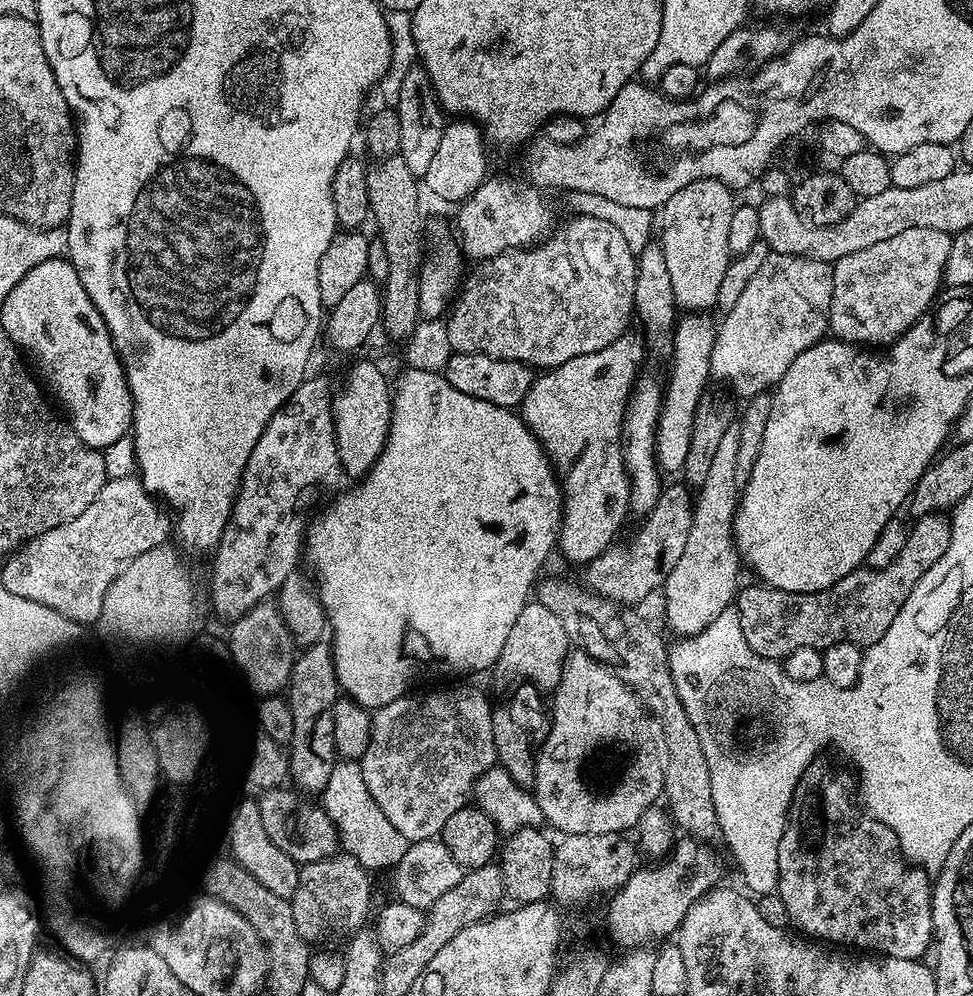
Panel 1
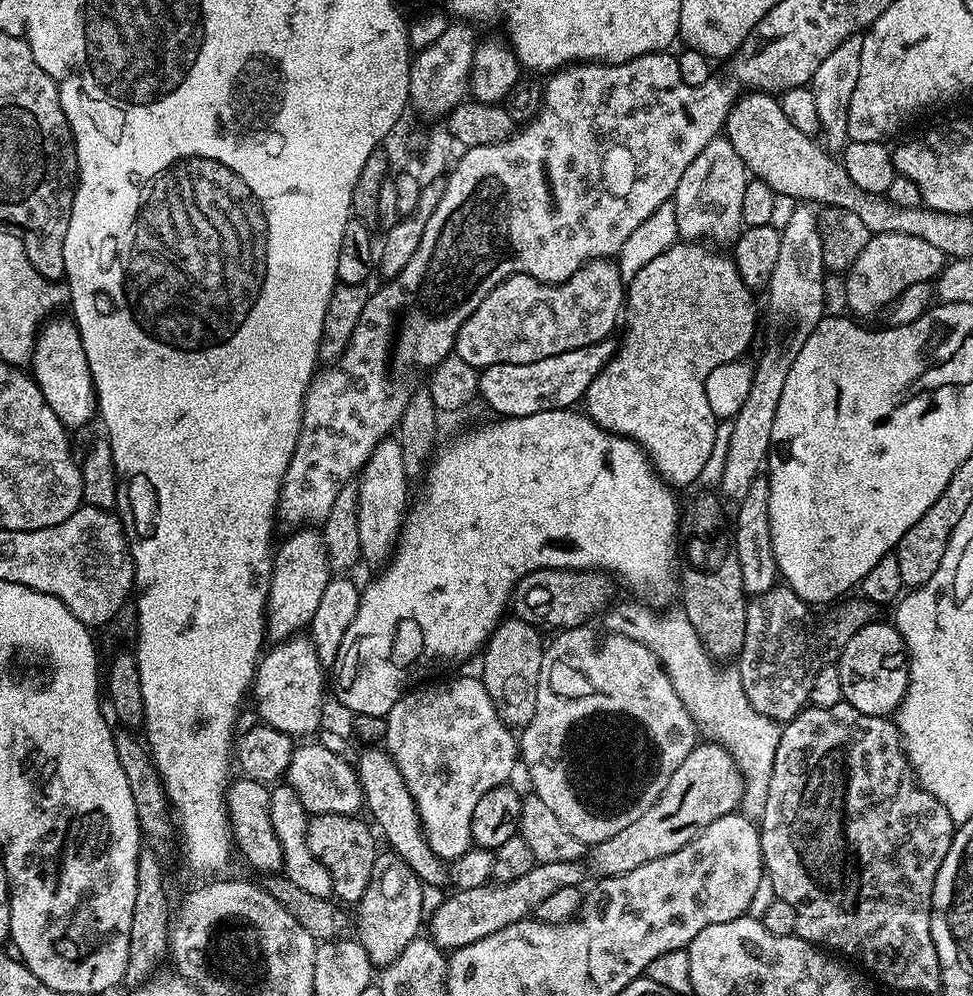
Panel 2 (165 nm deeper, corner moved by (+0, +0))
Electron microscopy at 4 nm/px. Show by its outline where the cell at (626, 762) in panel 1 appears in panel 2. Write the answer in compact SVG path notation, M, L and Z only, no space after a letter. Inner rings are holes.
M592 626L566 628L557 636L560 637L553 644L551 641L544 650L542 674L536 691L534 718L519 733L518 756L523 767L524 764L528 767L528 776L532 779L531 791L538 798L542 798L542 802L546 802L546 806L550 806L550 810L557 816L558 822L562 822L562 826L566 826L566 830L570 830L570 834L574 834L574 838L578 838L585 846L591 846L618 834L618 830L630 826L630 822L642 818L642 814L646 814L646 810L650 810L650 806L654 806L654 802L660 797L662 790L666 790L674 770L678 770L678 766L682 766L686 754L690 754L696 747L698 729L682 702L682 698L678 696L678 690L674 690L668 673L664 671L664 665L641 641L633 640L631 636L620 632L603 630L595 632Z

